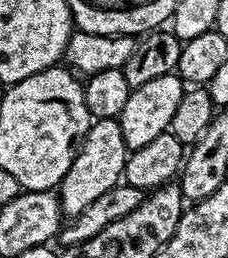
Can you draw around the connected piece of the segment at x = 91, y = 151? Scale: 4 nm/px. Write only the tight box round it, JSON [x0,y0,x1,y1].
[60,119,128,217]

